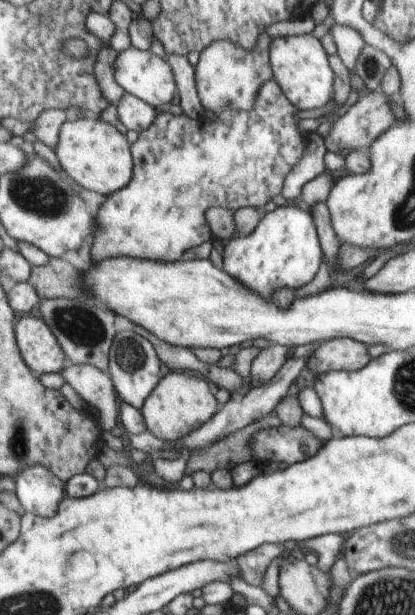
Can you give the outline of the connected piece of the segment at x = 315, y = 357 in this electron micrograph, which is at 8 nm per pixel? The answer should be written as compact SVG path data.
M334 338L320 342L306 363L316 377L330 371L355 371L371 361L369 346L350 338Z

